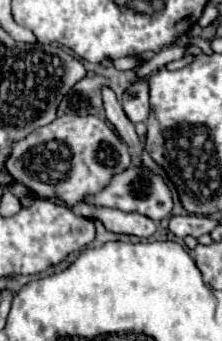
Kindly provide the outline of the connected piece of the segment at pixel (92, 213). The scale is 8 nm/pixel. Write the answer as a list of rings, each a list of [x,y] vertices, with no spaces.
[[[78,205],[78,207],[72,207],[72,211],[82,217],[102,221],[102,225],[112,233],[136,235],[146,239],[156,231],[156,223],[140,213],[126,213],[112,207],[92,207],[92,205],[84,205],[84,207]]]

